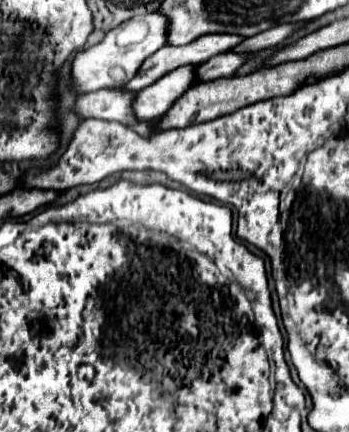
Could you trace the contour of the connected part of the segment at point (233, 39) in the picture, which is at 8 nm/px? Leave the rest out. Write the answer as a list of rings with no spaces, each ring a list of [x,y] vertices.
[[[206,34],[204,38],[198,38],[188,46],[162,46],[160,50],[156,50],[156,54],[144,60],[138,74],[130,82],[126,82],[122,90],[140,92],[142,88],[160,80],[164,74],[180,66],[198,66],[200,62],[212,58],[212,54],[228,52],[232,46],[236,46],[242,40],[244,38],[234,34]]]

